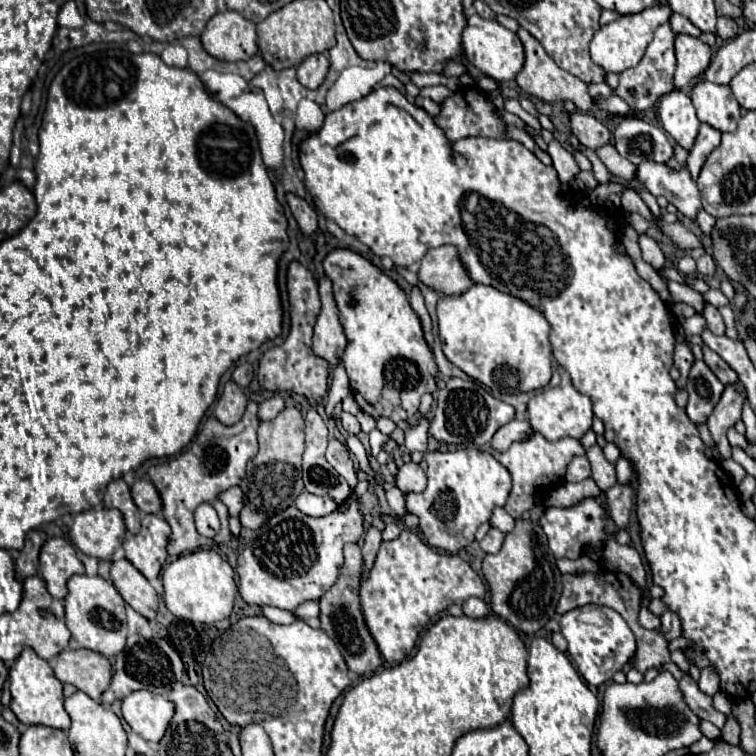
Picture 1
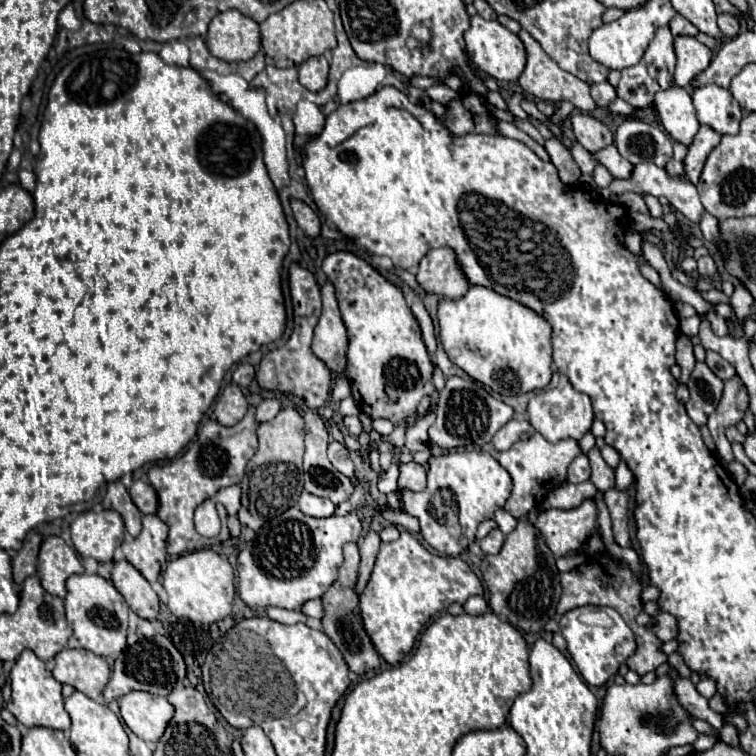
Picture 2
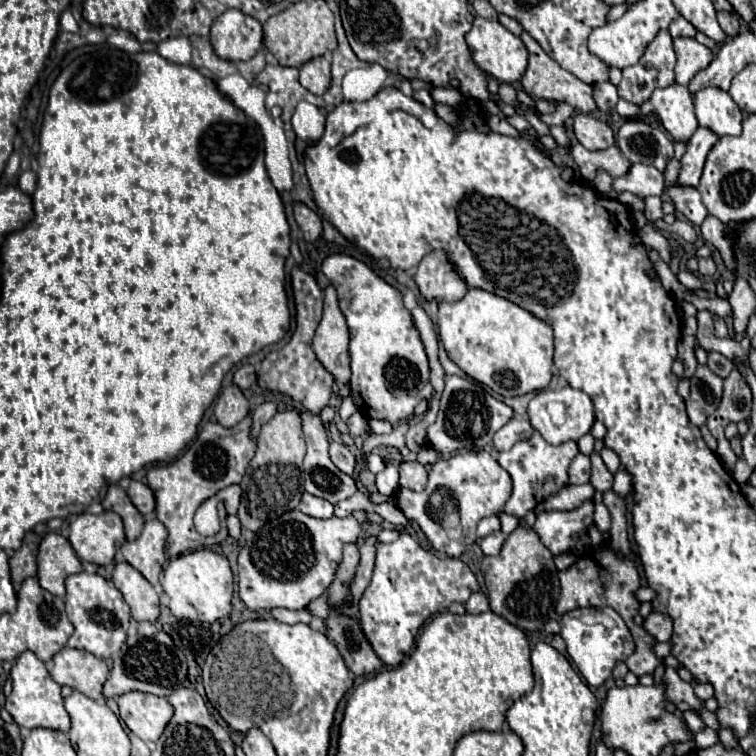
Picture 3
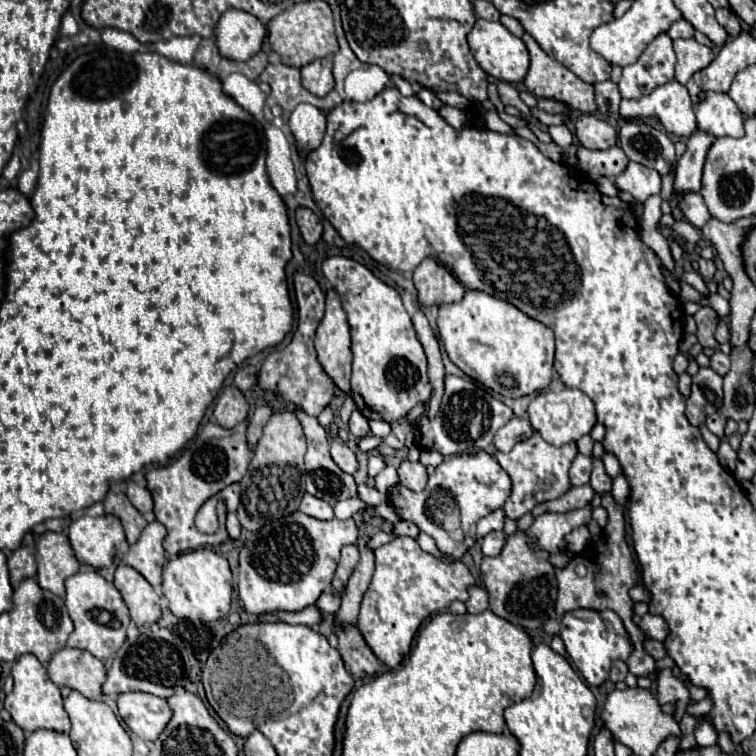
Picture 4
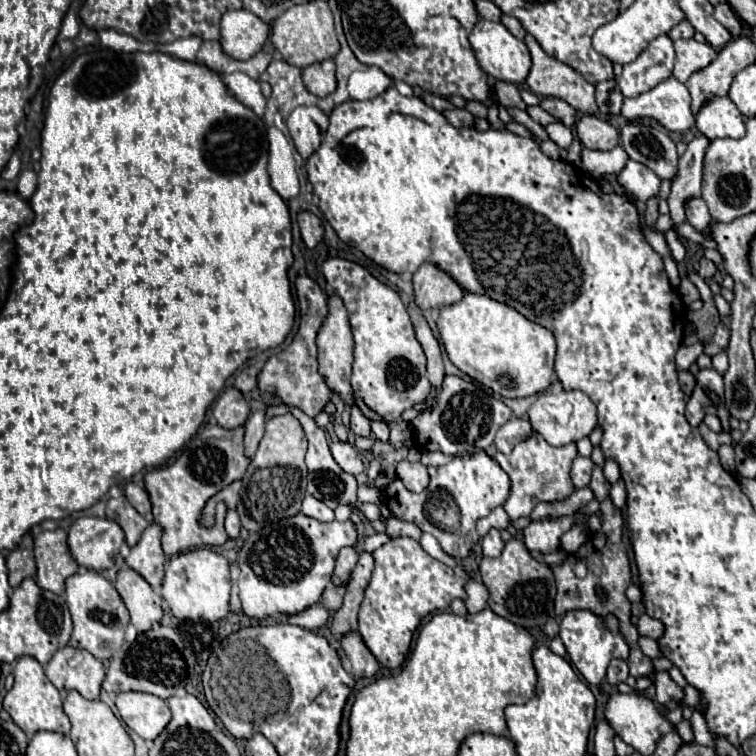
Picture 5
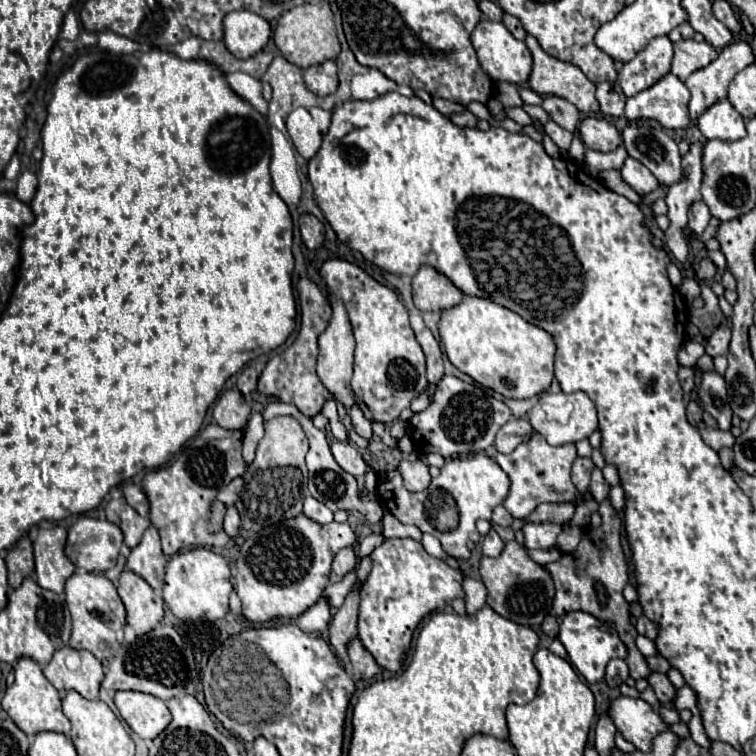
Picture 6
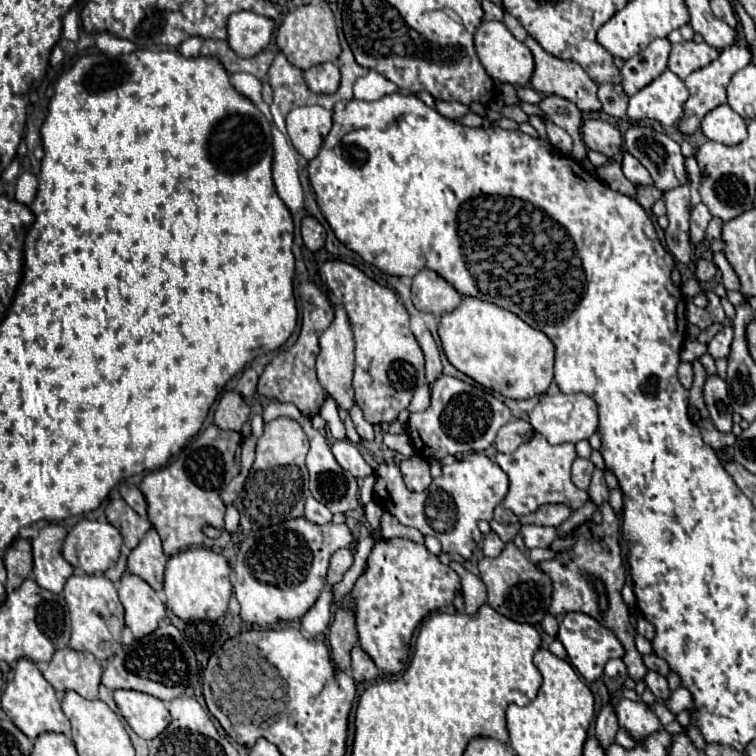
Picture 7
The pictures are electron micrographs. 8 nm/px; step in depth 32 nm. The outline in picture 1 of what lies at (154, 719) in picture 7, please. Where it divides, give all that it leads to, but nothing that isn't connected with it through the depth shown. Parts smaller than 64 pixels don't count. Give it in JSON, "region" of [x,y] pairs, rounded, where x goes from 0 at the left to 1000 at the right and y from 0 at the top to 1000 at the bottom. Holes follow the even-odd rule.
{"region":[[[183,913],[161,926],[161,944],[190,979],[212,981],[230,947],[230,931],[212,918]]]}

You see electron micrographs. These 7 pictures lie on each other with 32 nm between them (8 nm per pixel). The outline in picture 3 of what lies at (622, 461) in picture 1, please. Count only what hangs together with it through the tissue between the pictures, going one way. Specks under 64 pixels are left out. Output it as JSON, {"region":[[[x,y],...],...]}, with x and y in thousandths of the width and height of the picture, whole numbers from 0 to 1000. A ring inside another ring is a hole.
{"region":[[[820,616],[817,624],[815,624],[815,635],[812,635],[812,651],[823,653],[823,656],[831,656],[833,646],[836,646],[836,632],[833,632],[831,622],[825,616]]]}

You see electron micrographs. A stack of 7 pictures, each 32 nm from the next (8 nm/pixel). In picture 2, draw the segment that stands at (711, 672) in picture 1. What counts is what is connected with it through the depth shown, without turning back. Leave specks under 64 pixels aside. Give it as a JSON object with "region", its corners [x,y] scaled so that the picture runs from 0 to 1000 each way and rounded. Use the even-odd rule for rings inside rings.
{"region":[[[929,894],[929,897],[926,897],[926,902],[921,905],[921,910],[923,910],[923,915],[926,915],[929,921],[942,923],[942,921],[947,918],[947,899],[944,899],[944,897],[939,897],[939,894]]]}

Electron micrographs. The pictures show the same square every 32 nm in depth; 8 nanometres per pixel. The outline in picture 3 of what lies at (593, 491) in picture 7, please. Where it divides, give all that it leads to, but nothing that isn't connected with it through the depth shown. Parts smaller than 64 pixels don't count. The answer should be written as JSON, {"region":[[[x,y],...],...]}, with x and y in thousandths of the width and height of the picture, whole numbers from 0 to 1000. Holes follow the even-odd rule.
{"region":[[[783,598],[780,601],[780,608],[783,608],[783,632],[780,632],[780,640],[791,651],[807,648],[810,646],[810,638],[812,638],[812,627],[802,619],[802,614],[796,611],[796,606],[794,606],[791,598]]]}

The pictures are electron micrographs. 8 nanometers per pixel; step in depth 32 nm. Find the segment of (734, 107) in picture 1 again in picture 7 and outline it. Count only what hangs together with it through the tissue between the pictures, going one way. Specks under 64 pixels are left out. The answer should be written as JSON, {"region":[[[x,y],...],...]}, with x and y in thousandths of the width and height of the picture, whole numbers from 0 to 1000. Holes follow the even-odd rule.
{"region":[[[952,138],[939,146],[929,161],[926,172],[937,185],[947,185],[968,193],[971,188],[981,188],[987,183],[987,161],[979,151],[974,151],[963,138]]]}

